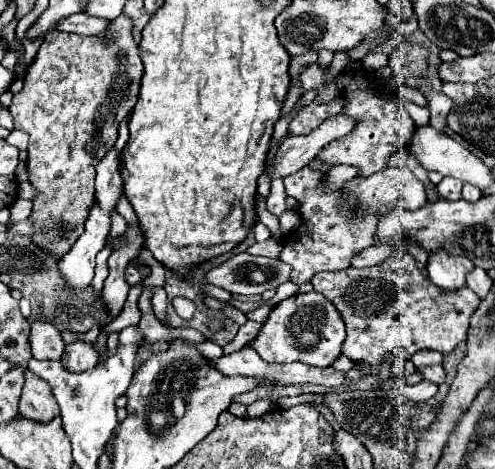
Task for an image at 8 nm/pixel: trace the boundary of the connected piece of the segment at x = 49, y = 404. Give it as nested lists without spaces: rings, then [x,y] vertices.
[[[26,371],[24,377],[26,383],[20,397],[20,415],[38,423],[48,423],[58,417],[58,403],[54,403],[54,395],[50,395],[50,385],[30,371]]]

